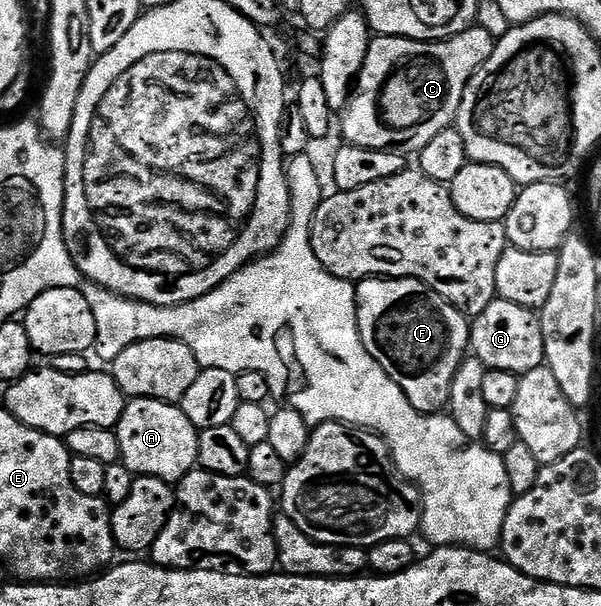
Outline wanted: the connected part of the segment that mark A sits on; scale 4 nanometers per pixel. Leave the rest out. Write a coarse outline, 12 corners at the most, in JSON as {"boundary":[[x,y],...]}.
{"boundary":[[137,397],[116,424],[134,475],[179,483],[198,430],[171,401]]}

